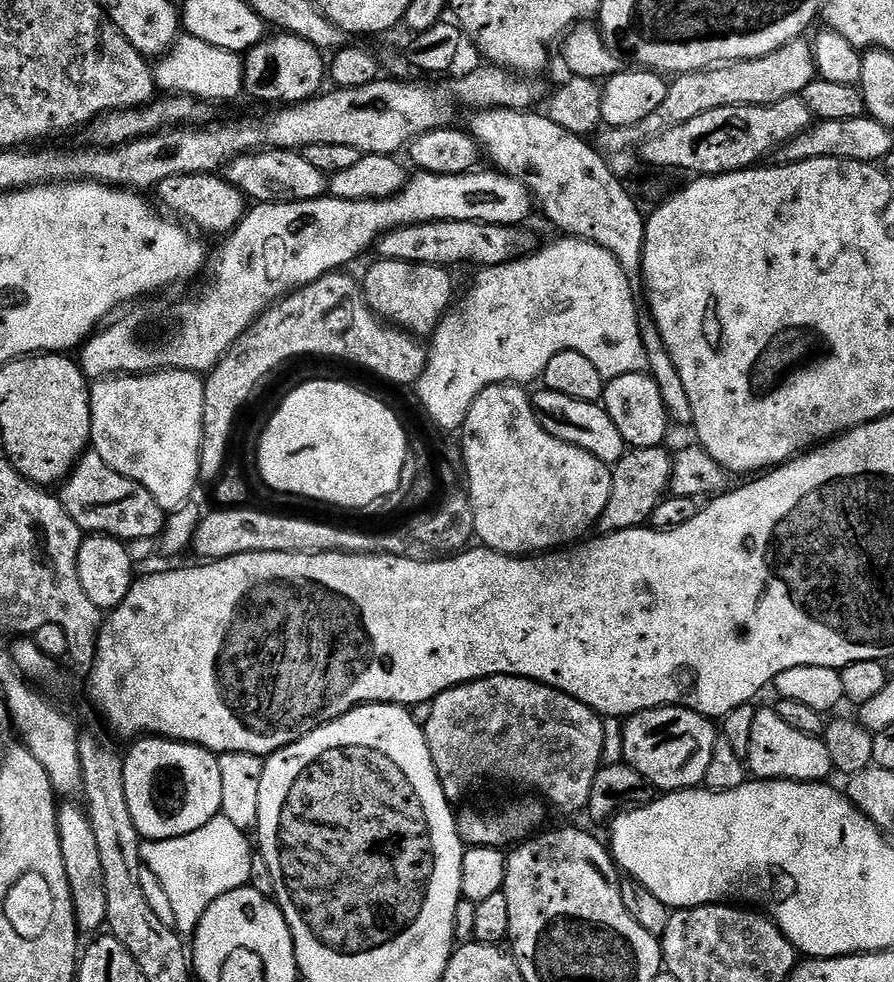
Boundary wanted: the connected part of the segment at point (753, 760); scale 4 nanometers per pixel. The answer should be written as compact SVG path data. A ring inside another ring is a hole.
M772 706L762 709L748 728L746 767L757 780L797 780L807 784L827 781L828 775L834 772L830 750L826 750L823 739L794 730L787 722L782 722L782 718L778 718Z

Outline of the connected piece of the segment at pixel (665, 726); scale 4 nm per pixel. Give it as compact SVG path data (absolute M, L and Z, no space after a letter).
M651 708L635 712L623 721L624 759L629 768L642 774L652 787L661 793L682 792L685 788L699 788L706 778L714 742L718 735L709 717L689 708Z

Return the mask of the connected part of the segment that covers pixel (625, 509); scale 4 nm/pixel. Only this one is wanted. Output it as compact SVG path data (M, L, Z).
M667 447L659 448L634 448L625 451L624 457L612 468L612 485L610 486L610 499L606 501L606 510L602 510L598 525L601 533L621 532L647 525L652 519L654 510L669 495L672 487L672 462L673 453L667 452Z

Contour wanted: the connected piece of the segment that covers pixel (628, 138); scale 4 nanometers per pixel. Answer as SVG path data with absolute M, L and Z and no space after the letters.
M804 38L790 42L774 50L774 54L766 54L762 58L734 60L730 64L720 64L701 72L686 72L677 75L669 83L666 98L658 105L658 110L642 118L642 122L621 128L605 127L599 133L599 136L601 135L600 144L598 143L599 151L609 154L608 152L624 152L632 147L635 149L645 144L650 138L657 136L662 130L682 126L682 122L690 122L690 118L698 118L698 114L706 114L706 110L718 110L722 106L735 104L782 102L782 98L803 94L806 86L810 86L810 82L817 79L817 76L813 45Z

